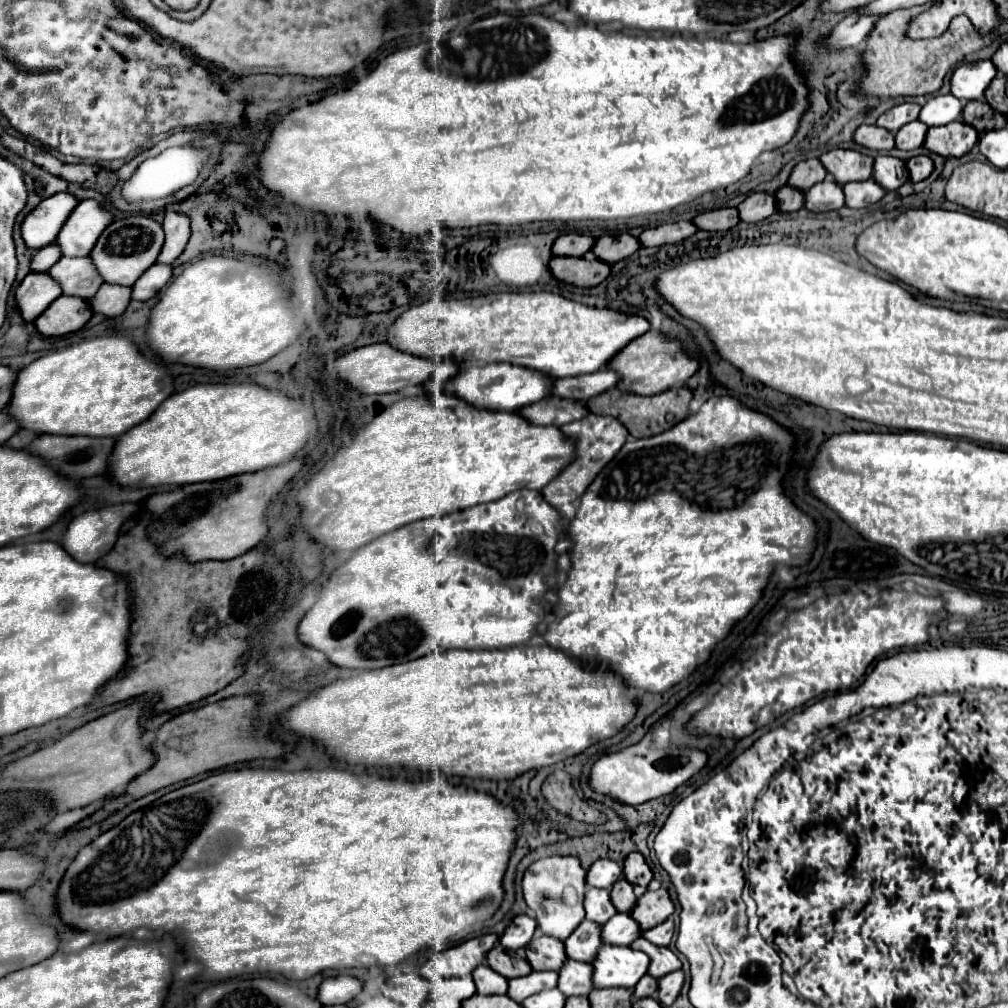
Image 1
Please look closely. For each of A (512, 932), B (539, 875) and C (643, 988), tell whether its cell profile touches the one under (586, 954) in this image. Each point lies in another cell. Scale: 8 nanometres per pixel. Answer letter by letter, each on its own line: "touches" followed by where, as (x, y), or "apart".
A: apart
B: touches (574, 930)
C: apart

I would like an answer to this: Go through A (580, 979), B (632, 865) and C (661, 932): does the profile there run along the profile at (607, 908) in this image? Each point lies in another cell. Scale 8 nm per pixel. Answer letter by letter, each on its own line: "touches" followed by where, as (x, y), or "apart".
A: apart
B: apart
C: apart

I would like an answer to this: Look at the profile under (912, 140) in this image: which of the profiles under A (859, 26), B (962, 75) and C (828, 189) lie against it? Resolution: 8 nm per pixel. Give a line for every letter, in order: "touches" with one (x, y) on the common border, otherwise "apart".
A: apart
B: apart
C: apart

